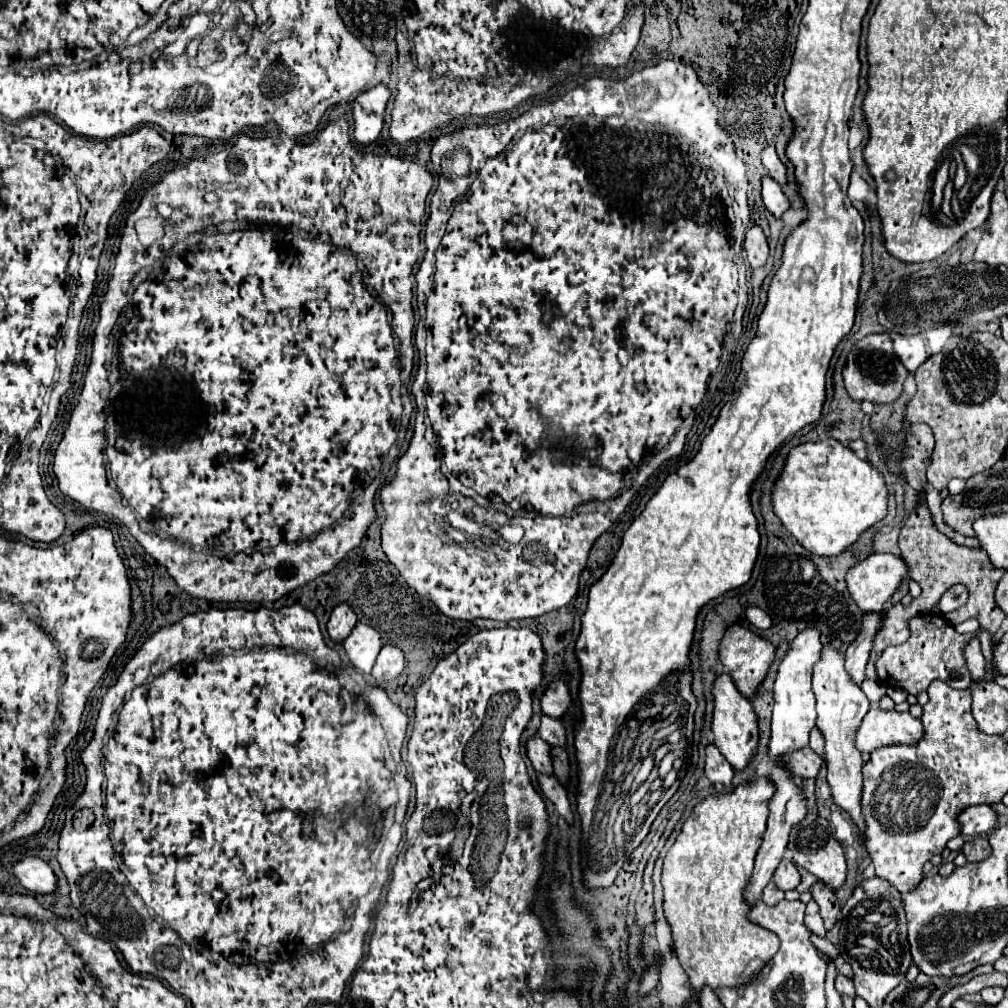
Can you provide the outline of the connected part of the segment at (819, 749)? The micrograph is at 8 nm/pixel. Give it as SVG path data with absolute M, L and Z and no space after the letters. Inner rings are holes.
M817 727L811 731L809 747L811 747L815 753L819 753L819 755L823 755L823 751L825 751L825 739L823 739L823 735L821 735L821 731L819 731Z

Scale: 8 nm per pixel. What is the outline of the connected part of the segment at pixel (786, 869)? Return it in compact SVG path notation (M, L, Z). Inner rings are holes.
M785 857L779 867L775 869L775 875L773 875L773 881L777 883L779 889L783 891L789 891L789 889L795 889L799 883L801 883L801 875L793 863L791 857Z

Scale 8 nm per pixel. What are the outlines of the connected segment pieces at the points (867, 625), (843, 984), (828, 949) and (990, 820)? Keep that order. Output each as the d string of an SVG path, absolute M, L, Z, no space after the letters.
M865 615L859 637L855 639L855 643L849 645L849 649L845 653L845 671L849 673L851 681L859 687L865 679L865 665L867 665L873 635L877 629L879 629L879 615Z
M837 975L837 979L835 979L835 989L837 989L841 995L847 995L847 997L852 998L856 996L853 981L847 979L845 975Z
M813 934L811 936L811 943L813 943L817 950L827 954L833 959L835 959L840 954L840 951L826 937L821 938Z
M975 805L967 811L963 811L963 815L959 817L963 823L963 835L975 837L975 835L989 833L989 831L997 829L997 825L999 825L997 817L999 815L989 805Z

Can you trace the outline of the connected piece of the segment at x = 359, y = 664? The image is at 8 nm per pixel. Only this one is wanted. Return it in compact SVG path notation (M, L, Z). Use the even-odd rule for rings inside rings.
M357 623L355 629L351 631L351 635L343 641L345 653L349 657L349 663L363 675L369 675L375 659L381 651L381 639L379 633L375 633L375 629Z

